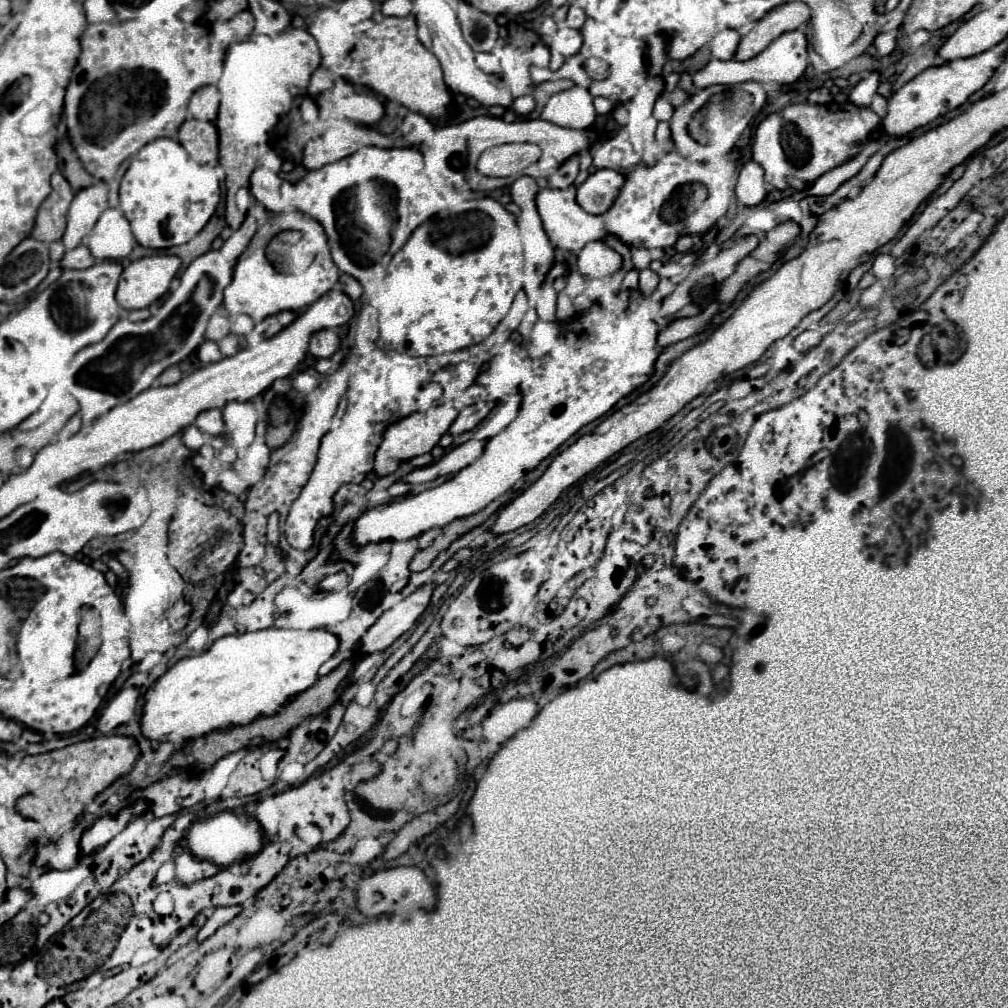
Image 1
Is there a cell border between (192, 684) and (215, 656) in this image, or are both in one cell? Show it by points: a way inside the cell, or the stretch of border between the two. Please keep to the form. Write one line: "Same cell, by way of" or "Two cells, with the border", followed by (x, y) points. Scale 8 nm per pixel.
Same cell, by way of (190, 680)

